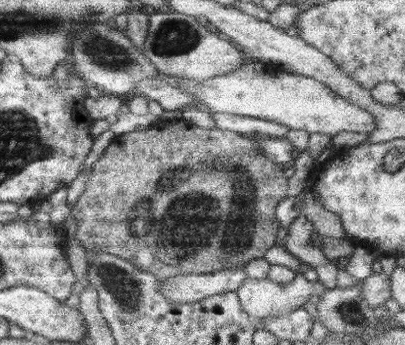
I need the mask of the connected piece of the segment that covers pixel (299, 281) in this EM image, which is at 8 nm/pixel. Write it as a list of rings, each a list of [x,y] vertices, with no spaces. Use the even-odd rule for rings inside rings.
[[[300,272],[287,285],[279,285],[265,279],[246,277],[237,289],[239,301],[249,317],[257,321],[269,316],[289,313],[302,307],[311,295],[327,293],[327,286],[321,282],[309,282]]]

